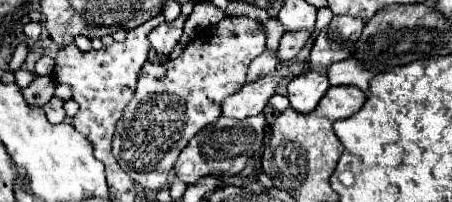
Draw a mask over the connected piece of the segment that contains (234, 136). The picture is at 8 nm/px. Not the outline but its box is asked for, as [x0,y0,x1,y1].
[174,114,266,184]

